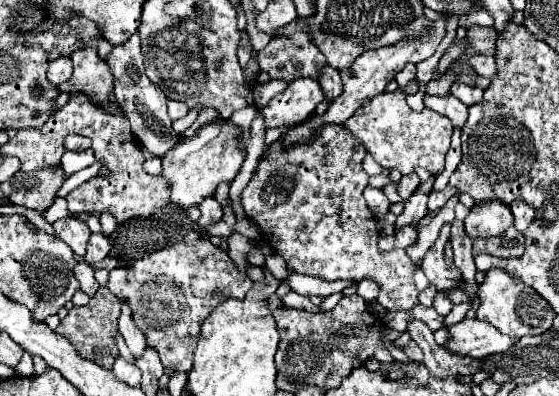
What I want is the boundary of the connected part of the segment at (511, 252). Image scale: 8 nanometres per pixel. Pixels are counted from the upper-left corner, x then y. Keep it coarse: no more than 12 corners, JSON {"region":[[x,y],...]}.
{"region":[[510,227],[498,239],[478,239],[474,255],[502,259],[524,253],[524,235]]}

